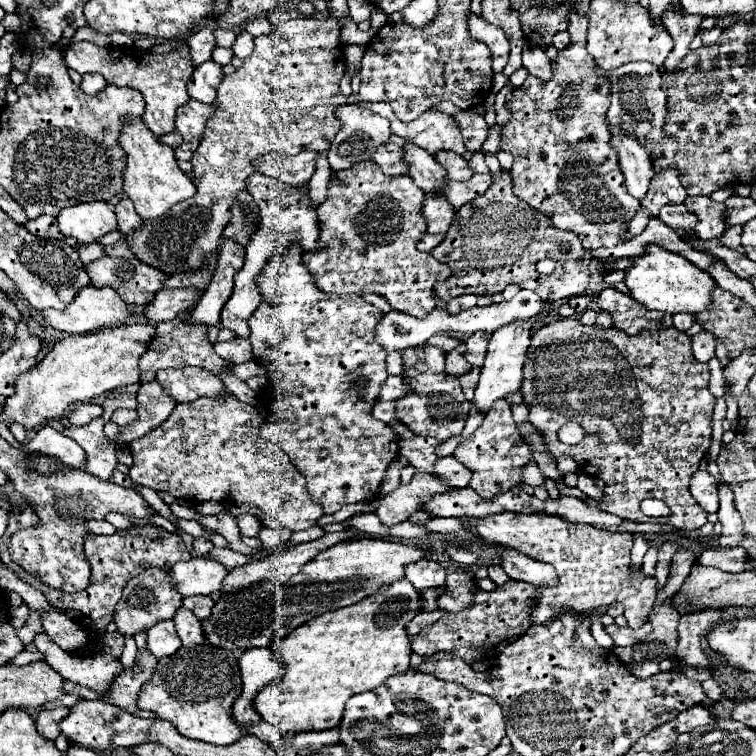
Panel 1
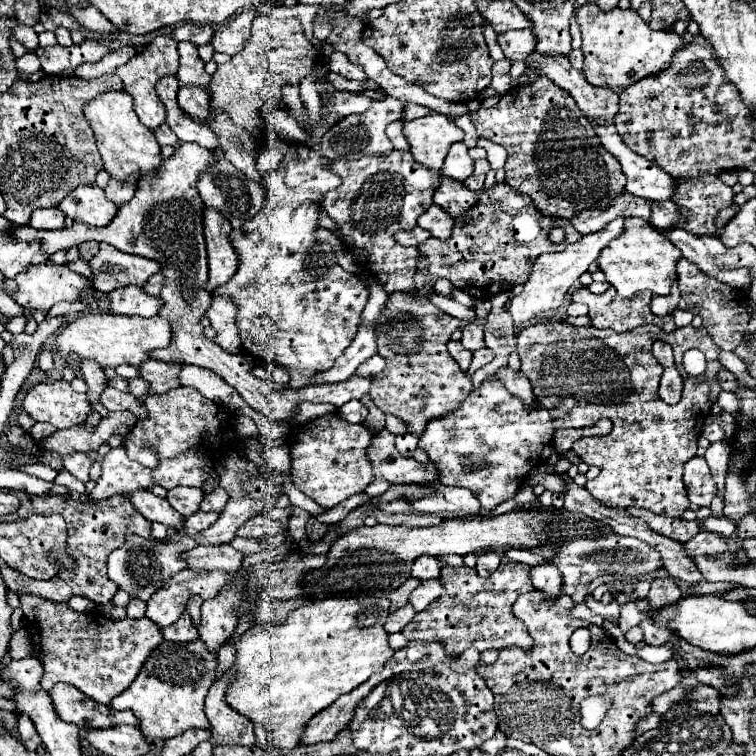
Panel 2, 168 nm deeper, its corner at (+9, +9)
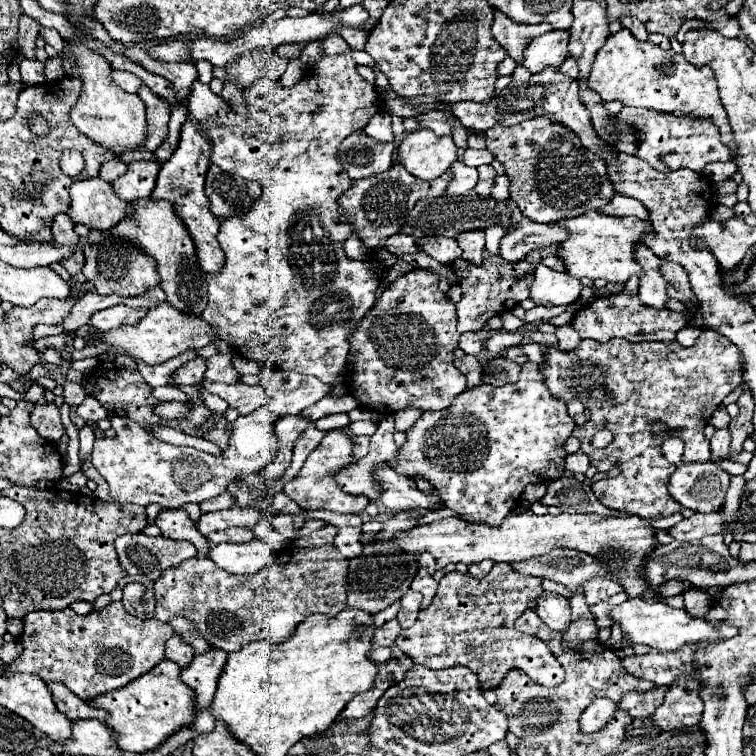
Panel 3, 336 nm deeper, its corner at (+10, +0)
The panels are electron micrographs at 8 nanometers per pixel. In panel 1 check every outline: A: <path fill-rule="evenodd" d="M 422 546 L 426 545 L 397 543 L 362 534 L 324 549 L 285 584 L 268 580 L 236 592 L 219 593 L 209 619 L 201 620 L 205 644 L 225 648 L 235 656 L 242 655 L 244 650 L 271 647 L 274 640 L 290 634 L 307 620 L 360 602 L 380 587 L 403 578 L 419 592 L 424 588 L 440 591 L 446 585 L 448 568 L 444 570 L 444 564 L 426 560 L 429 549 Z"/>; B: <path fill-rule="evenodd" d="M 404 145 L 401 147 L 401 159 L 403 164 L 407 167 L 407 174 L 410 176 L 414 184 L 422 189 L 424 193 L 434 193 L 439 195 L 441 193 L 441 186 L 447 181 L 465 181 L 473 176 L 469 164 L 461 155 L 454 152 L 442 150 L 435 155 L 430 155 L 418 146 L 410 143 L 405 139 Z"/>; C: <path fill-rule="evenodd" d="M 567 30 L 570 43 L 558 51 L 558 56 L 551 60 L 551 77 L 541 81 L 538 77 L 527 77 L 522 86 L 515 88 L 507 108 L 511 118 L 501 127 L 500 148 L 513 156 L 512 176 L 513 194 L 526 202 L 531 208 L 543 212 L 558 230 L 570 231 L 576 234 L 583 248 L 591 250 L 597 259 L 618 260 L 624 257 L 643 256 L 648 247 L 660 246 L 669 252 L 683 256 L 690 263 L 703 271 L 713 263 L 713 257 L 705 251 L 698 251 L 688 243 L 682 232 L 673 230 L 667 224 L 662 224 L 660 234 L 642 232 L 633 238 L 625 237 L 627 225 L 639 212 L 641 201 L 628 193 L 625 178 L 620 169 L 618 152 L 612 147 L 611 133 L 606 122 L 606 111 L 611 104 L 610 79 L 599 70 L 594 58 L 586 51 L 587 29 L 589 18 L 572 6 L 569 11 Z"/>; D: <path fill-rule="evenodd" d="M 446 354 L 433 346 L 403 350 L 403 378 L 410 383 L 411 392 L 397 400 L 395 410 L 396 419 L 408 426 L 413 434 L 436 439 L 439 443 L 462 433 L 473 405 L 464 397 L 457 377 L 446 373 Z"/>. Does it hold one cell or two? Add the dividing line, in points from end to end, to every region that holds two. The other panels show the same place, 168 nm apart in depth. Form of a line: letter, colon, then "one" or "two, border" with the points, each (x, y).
A: two, border (424, 559), (409, 562), (404, 567), (405, 577)
B: two, border (434, 155), (434, 159), (445, 172), (447, 180)
C: one
D: one

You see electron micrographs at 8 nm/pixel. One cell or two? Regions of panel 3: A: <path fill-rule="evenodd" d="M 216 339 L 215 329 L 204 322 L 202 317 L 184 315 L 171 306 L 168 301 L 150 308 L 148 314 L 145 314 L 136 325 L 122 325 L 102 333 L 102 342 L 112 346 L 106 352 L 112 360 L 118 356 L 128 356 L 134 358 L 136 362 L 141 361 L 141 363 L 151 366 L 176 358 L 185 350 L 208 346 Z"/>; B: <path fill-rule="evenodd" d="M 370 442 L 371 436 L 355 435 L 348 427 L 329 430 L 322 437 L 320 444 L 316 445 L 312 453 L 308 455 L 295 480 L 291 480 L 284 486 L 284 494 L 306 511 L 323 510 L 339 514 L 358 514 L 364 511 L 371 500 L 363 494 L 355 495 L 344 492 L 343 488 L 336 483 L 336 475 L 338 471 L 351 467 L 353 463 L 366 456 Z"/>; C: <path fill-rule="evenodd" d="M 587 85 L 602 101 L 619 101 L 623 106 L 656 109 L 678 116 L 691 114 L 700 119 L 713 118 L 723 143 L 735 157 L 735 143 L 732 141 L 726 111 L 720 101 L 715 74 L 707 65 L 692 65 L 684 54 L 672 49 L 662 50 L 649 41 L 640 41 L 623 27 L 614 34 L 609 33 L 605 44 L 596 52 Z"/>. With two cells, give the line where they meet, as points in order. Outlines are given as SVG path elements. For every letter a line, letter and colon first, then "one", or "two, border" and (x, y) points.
A: one
B: two, border (341, 428), (354, 442), (353, 462)
C: one

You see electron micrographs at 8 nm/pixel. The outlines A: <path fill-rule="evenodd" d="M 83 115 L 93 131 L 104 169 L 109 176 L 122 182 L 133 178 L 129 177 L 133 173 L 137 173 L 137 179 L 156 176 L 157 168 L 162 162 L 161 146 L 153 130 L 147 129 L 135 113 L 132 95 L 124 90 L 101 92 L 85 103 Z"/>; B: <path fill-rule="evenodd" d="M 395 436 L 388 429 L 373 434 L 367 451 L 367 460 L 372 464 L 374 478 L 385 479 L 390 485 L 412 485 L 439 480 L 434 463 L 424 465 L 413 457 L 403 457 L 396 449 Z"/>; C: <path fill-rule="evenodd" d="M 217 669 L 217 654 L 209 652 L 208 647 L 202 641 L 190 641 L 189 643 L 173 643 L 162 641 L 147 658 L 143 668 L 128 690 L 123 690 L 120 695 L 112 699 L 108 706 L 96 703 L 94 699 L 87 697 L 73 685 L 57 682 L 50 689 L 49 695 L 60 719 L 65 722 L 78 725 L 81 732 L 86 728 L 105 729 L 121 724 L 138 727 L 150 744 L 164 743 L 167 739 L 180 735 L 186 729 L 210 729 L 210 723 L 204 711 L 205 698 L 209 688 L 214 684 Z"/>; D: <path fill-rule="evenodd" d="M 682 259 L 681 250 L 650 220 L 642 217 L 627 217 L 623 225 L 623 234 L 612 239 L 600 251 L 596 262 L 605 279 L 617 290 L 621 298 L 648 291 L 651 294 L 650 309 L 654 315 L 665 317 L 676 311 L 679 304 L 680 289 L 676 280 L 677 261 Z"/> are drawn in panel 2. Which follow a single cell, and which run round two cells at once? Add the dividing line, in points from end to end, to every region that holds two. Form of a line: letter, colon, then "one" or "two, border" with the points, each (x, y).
A: one
B: one
C: two, border (108, 706), (117, 710), (129, 709), (138, 721), (138, 726)
D: two, border (676, 281), (666, 294), (653, 293), (651, 295)

